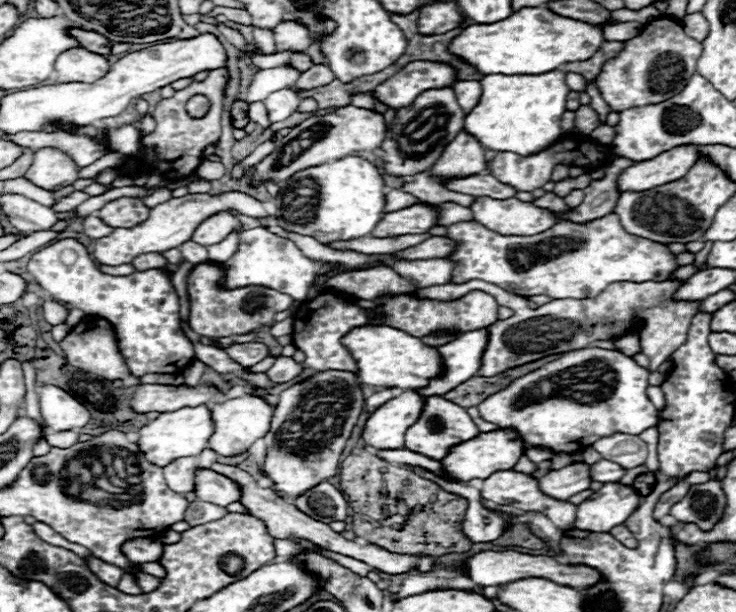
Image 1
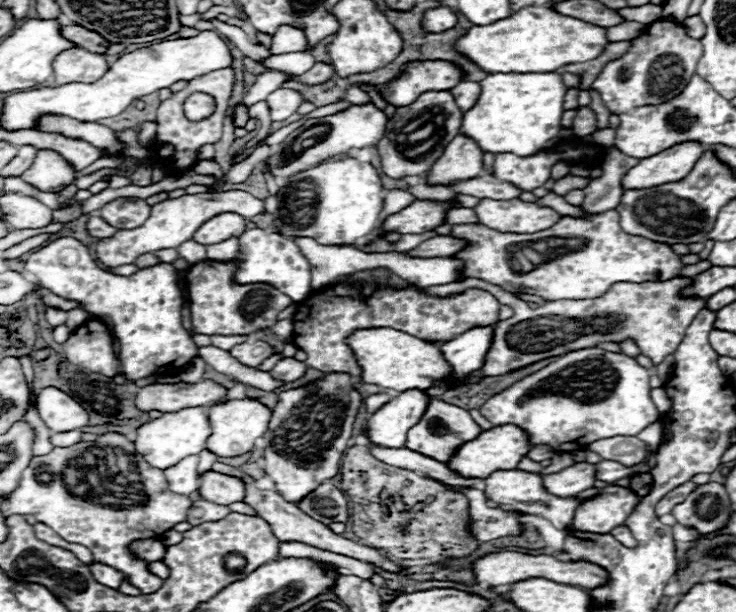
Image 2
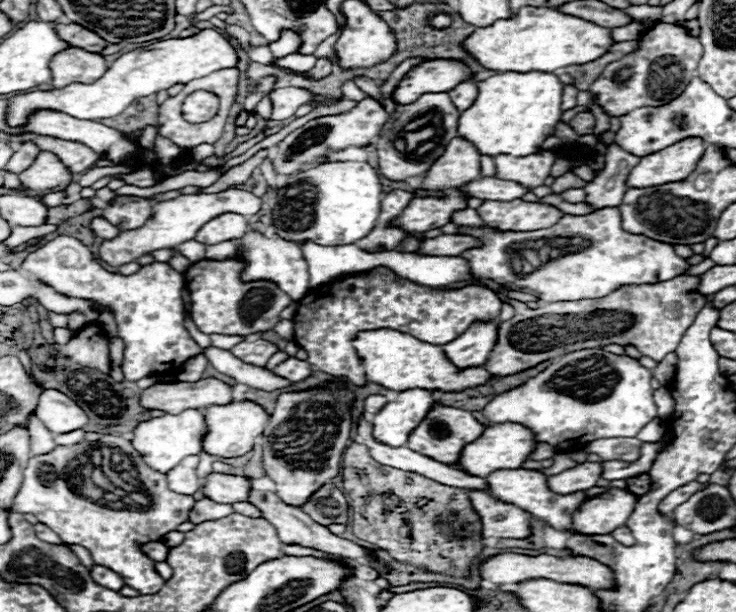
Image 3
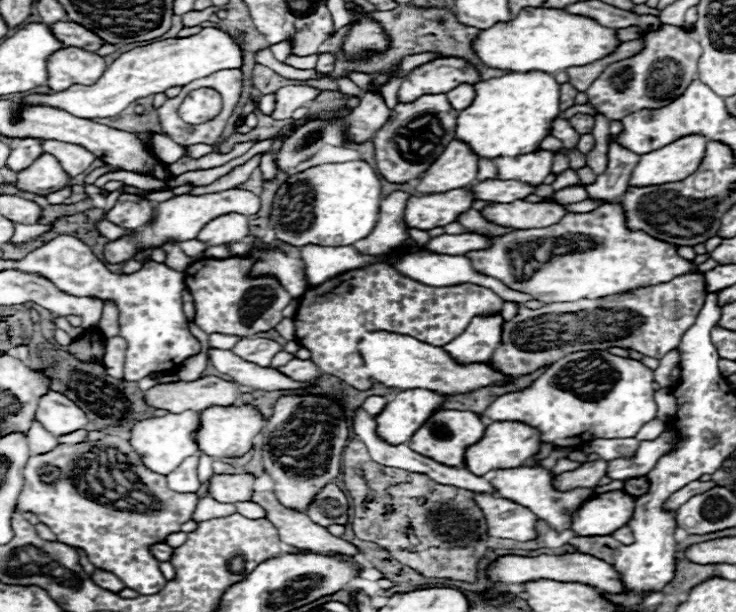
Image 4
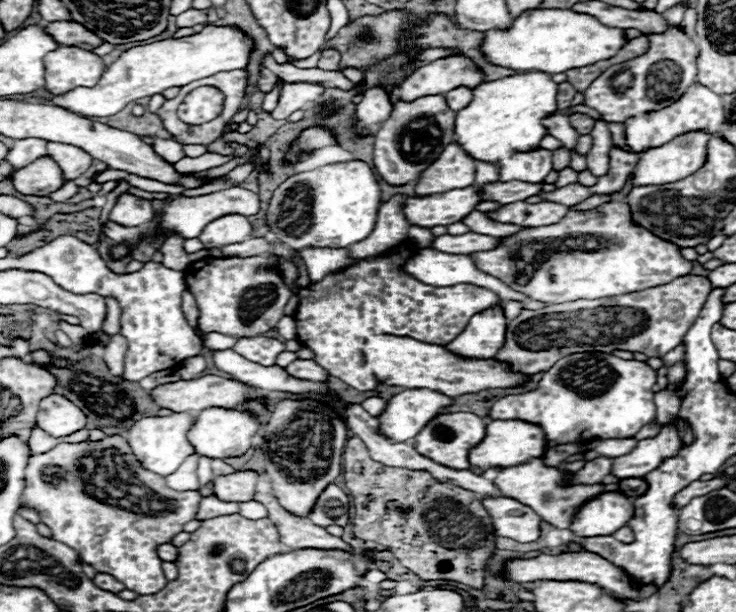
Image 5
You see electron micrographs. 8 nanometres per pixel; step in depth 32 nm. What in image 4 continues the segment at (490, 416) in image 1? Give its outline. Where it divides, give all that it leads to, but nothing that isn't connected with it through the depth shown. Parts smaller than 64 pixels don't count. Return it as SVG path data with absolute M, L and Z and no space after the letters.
M602 350L574 352L558 362L554 362L546 372L526 390L512 392L496 398L492 406L486 410L486 418L490 420L512 420L534 426L542 432L542 440L554 446L580 446L582 442L590 442L596 438L632 438L638 430L656 418L654 390L650 390L654 382L654 370L646 368L642 362L632 358L620 358Z

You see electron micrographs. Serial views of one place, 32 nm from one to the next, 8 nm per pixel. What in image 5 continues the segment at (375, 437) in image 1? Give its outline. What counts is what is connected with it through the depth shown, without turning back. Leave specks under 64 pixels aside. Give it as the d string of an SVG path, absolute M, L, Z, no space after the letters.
M404 390L396 394L380 414L380 428L396 442L414 438L442 408L452 406L452 402L450 396L436 390Z

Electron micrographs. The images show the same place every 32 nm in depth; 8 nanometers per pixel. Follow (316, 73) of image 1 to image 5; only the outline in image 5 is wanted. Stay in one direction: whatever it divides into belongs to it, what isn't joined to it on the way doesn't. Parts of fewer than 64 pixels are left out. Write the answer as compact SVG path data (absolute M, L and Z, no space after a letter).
M328 48L322 52L322 58L318 62L318 68L324 68L324 70L336 70L338 64L340 64L340 52L334 50L334 48Z

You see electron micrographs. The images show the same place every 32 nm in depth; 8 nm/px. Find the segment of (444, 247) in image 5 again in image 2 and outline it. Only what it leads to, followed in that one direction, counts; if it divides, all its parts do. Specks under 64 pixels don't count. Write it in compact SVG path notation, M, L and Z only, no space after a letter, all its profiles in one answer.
M434 236L426 242L422 242L418 248L410 250L410 256L420 256L420 258L432 258L432 256L454 256L458 254L464 246L468 246L466 240L454 238L454 236Z

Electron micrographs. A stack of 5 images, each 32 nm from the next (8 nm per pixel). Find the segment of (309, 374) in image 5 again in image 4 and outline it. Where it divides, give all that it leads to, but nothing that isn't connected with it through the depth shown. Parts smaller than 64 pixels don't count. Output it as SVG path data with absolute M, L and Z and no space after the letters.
M298 358L290 360L286 366L280 366L280 370L286 376L290 376L294 380L302 380L302 382L304 380L318 380L324 374L314 362L310 362L310 360L298 360Z

